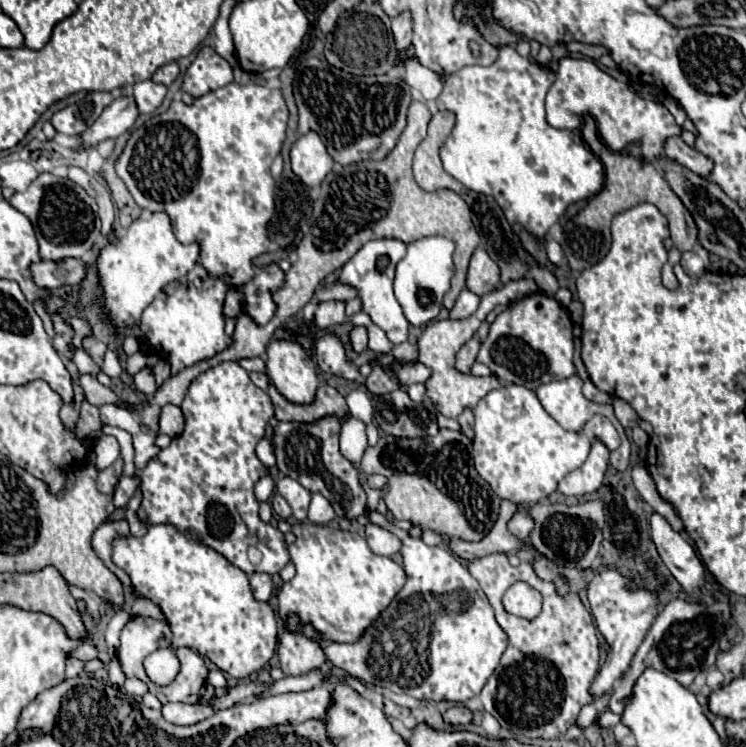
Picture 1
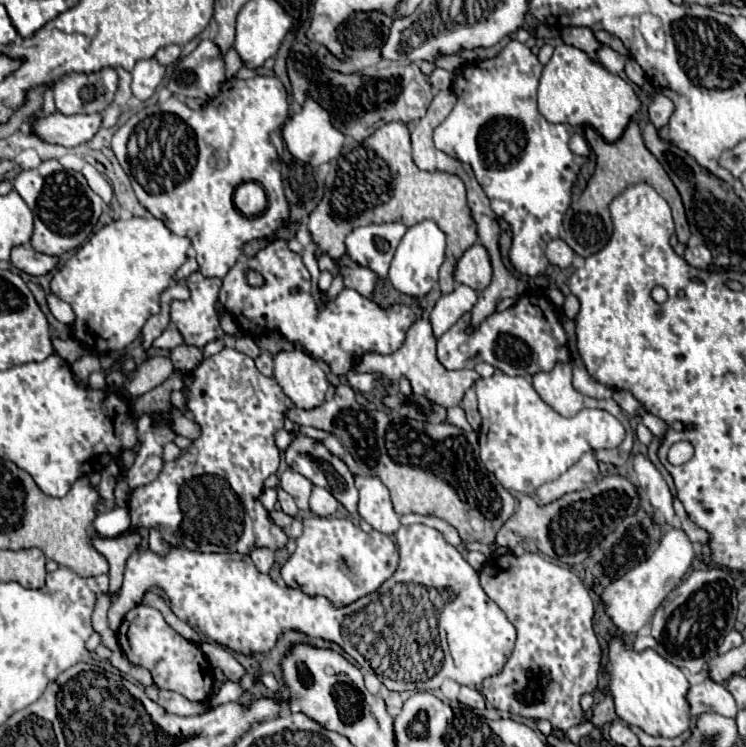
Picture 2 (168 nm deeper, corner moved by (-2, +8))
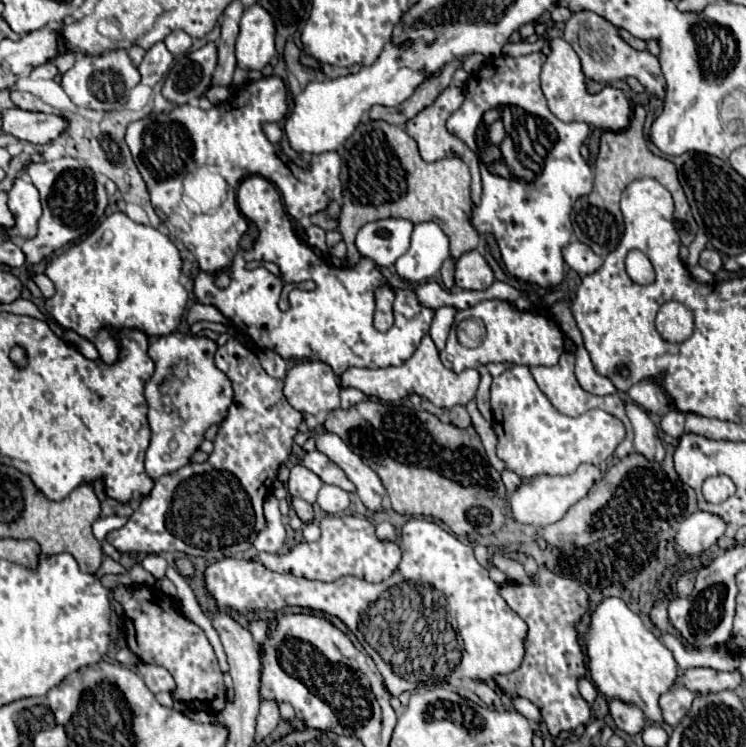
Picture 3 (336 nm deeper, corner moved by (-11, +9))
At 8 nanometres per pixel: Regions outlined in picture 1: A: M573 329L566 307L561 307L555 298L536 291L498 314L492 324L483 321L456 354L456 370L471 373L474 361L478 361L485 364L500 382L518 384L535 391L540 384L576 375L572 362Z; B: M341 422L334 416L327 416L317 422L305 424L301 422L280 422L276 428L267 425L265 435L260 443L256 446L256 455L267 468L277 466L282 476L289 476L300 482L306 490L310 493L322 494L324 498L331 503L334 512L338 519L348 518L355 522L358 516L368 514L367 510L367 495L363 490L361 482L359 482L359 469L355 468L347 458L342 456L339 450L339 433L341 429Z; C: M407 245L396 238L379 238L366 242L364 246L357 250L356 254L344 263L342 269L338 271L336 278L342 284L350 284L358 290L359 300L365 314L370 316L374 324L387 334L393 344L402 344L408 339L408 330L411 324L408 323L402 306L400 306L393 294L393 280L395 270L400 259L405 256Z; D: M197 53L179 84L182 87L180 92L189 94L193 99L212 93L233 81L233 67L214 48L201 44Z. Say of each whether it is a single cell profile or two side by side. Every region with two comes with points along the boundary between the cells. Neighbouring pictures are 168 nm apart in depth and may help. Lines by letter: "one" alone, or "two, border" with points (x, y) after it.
A: two, border (491, 324), (488, 329), (488, 335), (481, 342), (477, 351), (477, 360)
B: two, border (275, 428), (272, 442), (276, 465)
C: one
D: one

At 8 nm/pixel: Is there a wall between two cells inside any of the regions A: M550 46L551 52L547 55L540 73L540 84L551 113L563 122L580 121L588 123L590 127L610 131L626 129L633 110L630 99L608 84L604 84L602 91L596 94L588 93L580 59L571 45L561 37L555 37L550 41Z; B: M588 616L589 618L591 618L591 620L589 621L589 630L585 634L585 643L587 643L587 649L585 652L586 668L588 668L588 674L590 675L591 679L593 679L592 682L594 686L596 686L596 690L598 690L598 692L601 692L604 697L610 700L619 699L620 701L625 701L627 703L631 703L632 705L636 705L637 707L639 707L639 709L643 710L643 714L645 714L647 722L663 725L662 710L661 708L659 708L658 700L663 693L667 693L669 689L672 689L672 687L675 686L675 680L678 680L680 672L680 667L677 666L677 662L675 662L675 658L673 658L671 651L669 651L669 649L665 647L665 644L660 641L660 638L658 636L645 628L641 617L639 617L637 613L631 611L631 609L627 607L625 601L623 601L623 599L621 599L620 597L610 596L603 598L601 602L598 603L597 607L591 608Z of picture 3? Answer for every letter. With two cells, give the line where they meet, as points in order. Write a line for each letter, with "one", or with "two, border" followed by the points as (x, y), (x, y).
A: one
B: one

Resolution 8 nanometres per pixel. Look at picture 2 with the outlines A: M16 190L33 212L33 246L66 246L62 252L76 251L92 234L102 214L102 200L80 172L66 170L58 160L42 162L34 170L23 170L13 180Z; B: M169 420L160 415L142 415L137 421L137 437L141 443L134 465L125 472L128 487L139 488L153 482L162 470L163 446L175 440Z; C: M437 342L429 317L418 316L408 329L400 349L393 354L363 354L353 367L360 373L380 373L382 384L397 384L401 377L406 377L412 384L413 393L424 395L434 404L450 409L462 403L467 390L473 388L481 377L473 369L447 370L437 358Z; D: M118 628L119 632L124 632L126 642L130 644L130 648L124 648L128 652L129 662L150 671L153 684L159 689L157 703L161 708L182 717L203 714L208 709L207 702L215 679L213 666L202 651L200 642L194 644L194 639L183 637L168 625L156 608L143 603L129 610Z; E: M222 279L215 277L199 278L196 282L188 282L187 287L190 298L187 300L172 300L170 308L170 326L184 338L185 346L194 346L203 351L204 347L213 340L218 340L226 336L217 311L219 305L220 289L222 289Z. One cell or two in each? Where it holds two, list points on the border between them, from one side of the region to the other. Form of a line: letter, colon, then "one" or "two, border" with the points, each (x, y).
A: one
B: one
C: one
D: two, border (159, 689), (176, 691), (190, 700), (206, 702)
E: one

